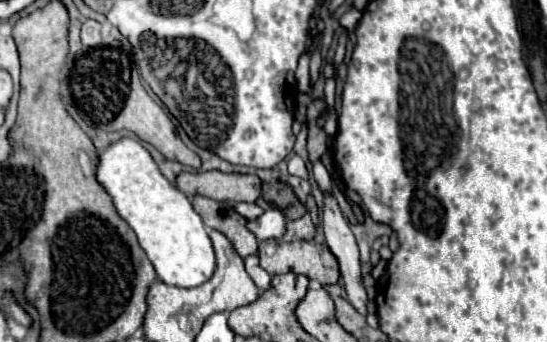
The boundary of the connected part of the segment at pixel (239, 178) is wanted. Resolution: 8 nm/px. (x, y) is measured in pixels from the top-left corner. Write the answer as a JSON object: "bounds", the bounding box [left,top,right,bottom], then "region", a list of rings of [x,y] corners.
{"bounds":[176,173,262,203],"region":[[[180,173],[176,187],[186,195],[204,195],[216,201],[244,201],[256,203],[260,197],[262,181],[258,175],[240,173]]]}

